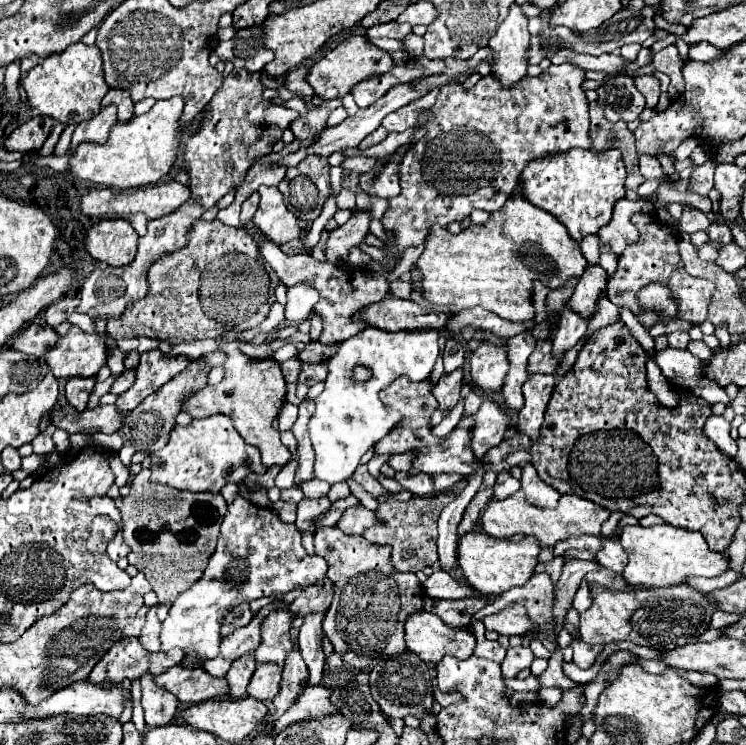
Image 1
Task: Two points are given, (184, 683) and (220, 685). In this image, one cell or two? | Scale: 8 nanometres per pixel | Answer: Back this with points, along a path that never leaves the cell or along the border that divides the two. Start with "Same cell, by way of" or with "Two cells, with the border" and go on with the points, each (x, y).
Same cell, by way of (202, 685)

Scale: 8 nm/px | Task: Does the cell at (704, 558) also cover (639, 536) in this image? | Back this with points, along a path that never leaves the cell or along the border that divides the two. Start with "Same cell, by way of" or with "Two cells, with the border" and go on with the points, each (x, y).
Same cell, by way of (671, 549)

